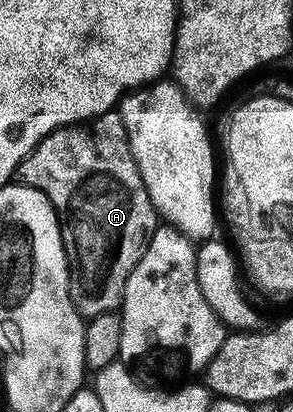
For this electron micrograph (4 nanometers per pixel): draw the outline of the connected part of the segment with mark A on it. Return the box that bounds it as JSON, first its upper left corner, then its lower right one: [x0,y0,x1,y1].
[16,112,160,320]

